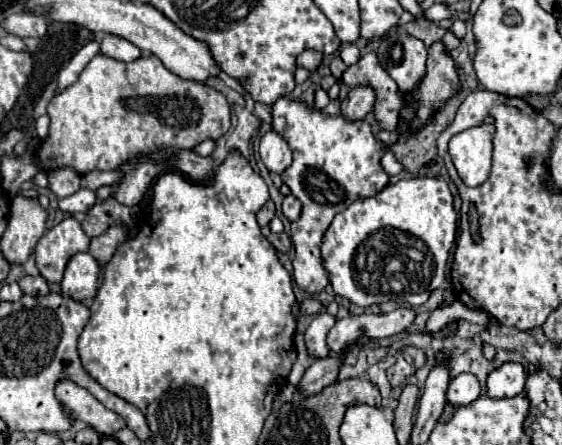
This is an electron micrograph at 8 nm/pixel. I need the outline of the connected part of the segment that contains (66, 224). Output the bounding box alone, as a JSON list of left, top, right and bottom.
[36,217,90,283]

